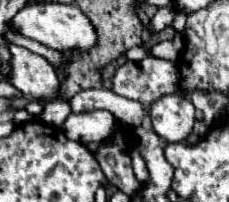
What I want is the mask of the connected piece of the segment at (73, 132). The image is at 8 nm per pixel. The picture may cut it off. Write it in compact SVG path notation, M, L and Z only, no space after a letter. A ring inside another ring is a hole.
M92 110L86 114L70 114L66 122L62 124L64 134L70 140L90 144L90 142L102 142L112 134L112 128L116 124L116 118L112 112L106 110Z

